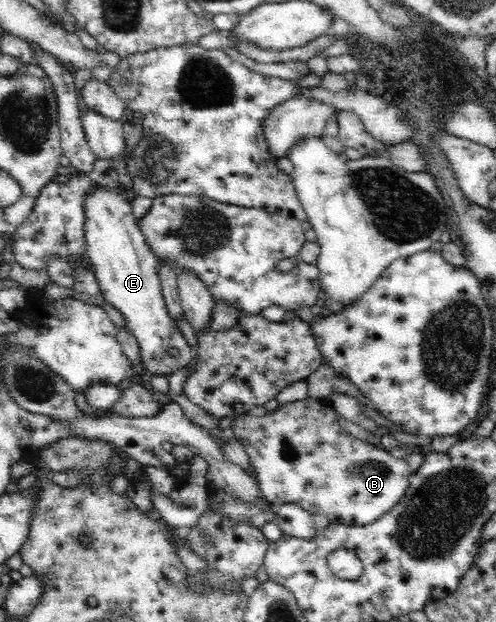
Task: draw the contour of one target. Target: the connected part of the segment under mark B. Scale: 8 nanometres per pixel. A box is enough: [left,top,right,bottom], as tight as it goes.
[233,397,411,526]

